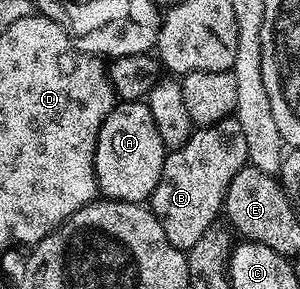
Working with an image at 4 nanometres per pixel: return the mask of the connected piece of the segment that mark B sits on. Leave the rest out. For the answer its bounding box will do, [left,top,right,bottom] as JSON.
[151,116,248,251]

